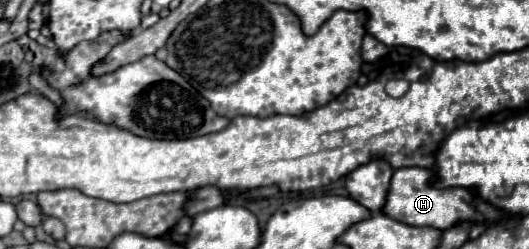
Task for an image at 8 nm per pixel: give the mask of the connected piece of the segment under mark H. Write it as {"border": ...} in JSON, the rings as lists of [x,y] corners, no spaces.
{"border":[[[397,168],[391,176],[391,184],[387,190],[387,200],[383,206],[383,214],[387,214],[393,220],[399,220],[403,224],[411,226],[431,226],[437,230],[447,230],[451,222],[463,222],[463,218],[471,218],[471,222],[495,222],[501,216],[507,216],[493,208],[491,204],[473,198],[473,194],[467,188],[437,188],[435,186],[437,176],[433,170],[427,168]]]}

